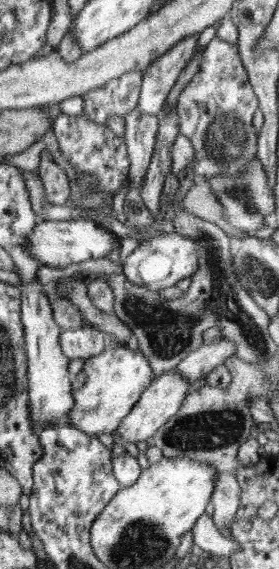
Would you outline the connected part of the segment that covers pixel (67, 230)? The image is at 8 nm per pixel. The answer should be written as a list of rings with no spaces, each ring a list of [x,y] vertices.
[[[78,219],[74,221],[43,221],[38,220],[36,228],[33,228],[32,234],[29,237],[29,250],[33,252],[33,258],[40,260],[45,266],[51,266],[51,268],[67,268],[71,264],[79,264],[79,262],[85,262],[85,260],[91,260],[91,258],[103,258],[109,256],[109,253],[113,252],[113,249],[117,248],[120,244],[120,237],[117,236],[111,230],[107,230],[103,226],[97,224],[92,220]]]

